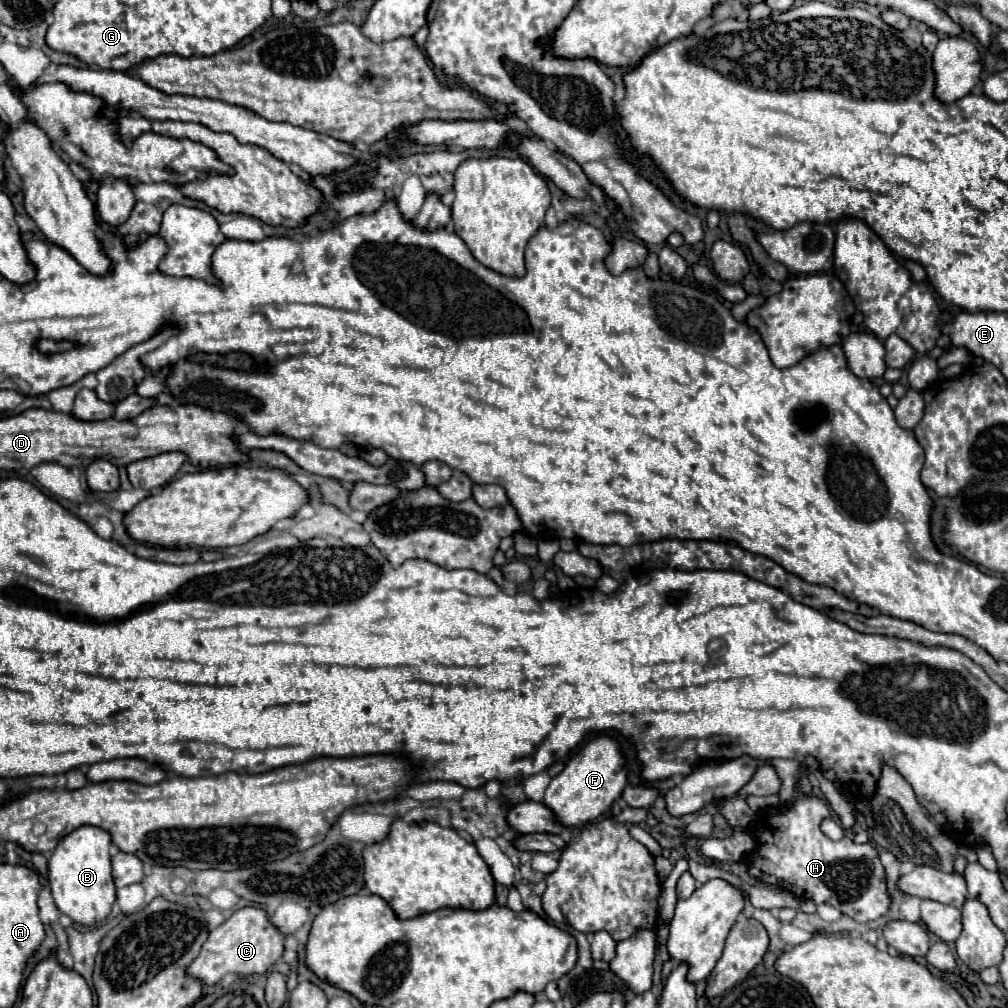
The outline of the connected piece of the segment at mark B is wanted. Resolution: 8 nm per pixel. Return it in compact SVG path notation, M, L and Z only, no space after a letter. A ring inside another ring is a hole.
M80 826L70 832L56 846L48 860L48 880L52 888L54 902L62 914L66 914L72 922L84 926L100 924L110 912L116 900L116 886L112 880L112 864L110 864L110 834L96 826Z

